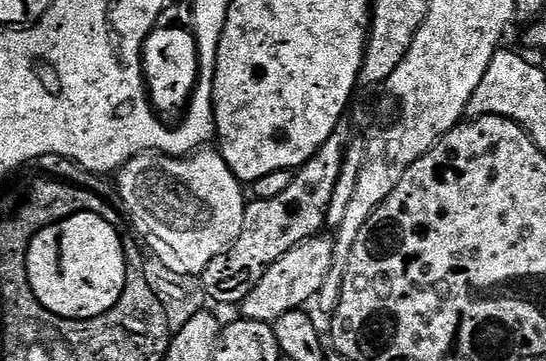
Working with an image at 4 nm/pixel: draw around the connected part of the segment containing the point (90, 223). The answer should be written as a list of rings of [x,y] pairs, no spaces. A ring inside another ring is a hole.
[[[85,211],[69,215],[64,221],[36,233],[28,249],[27,267],[30,295],[39,307],[48,309],[51,316],[58,319],[94,319],[105,311],[112,310],[124,289],[126,258],[122,248],[122,236],[119,228],[113,227],[96,213]]]

